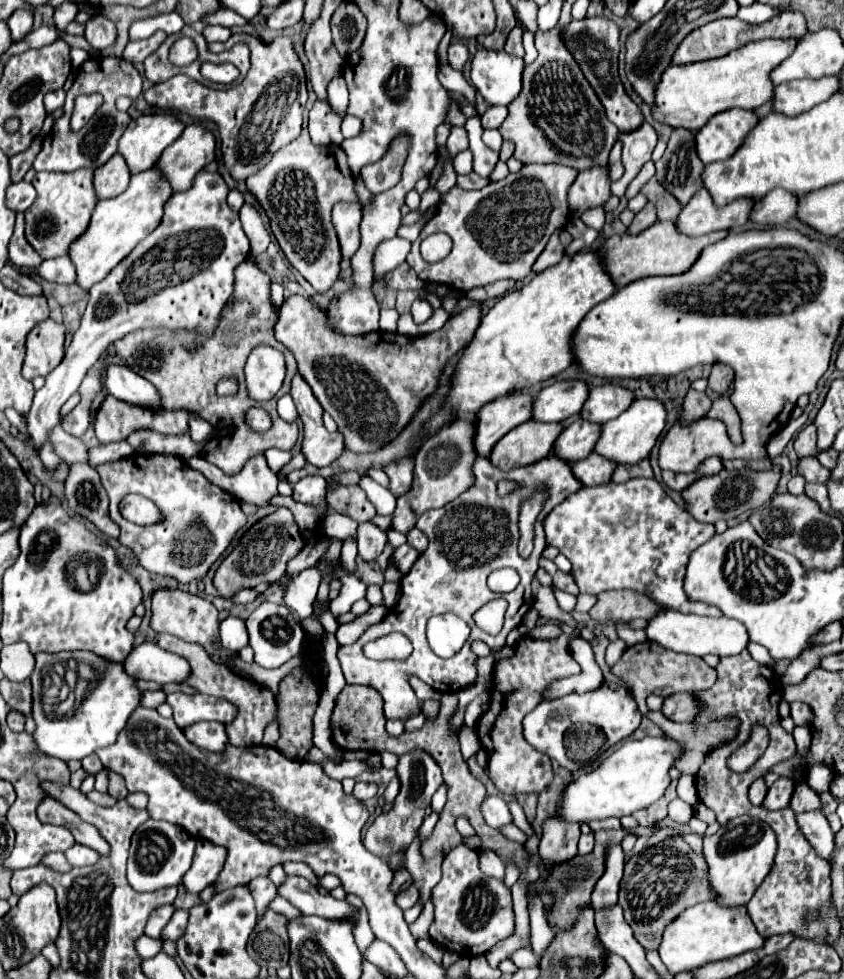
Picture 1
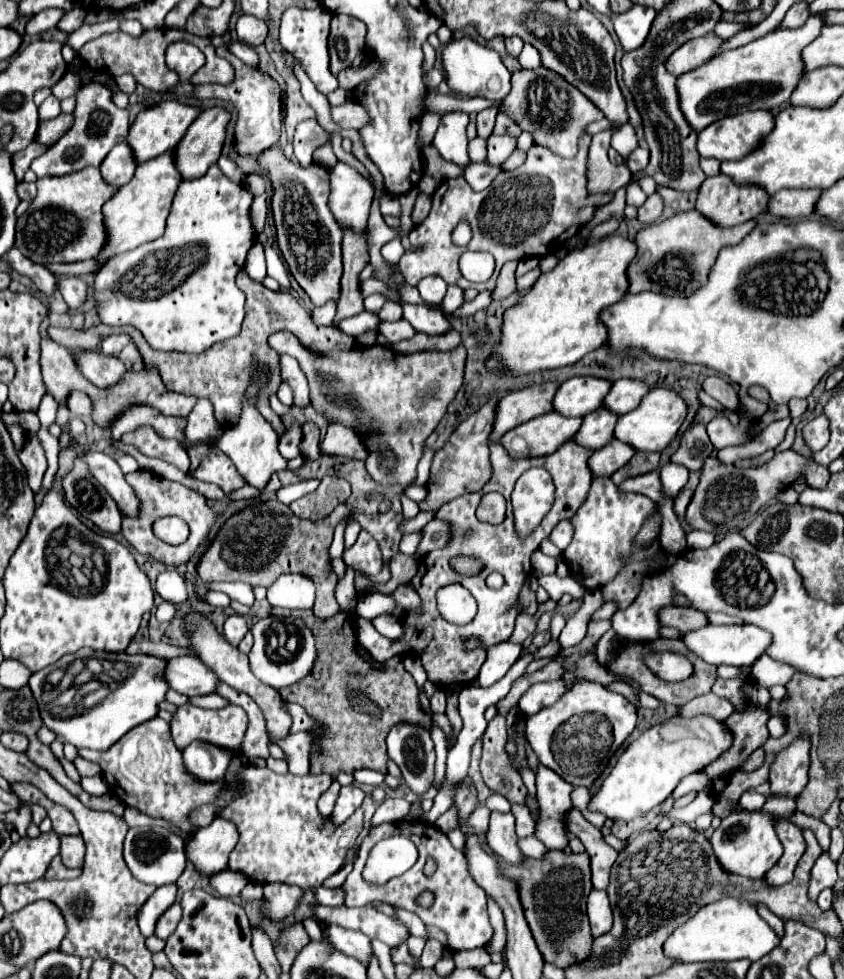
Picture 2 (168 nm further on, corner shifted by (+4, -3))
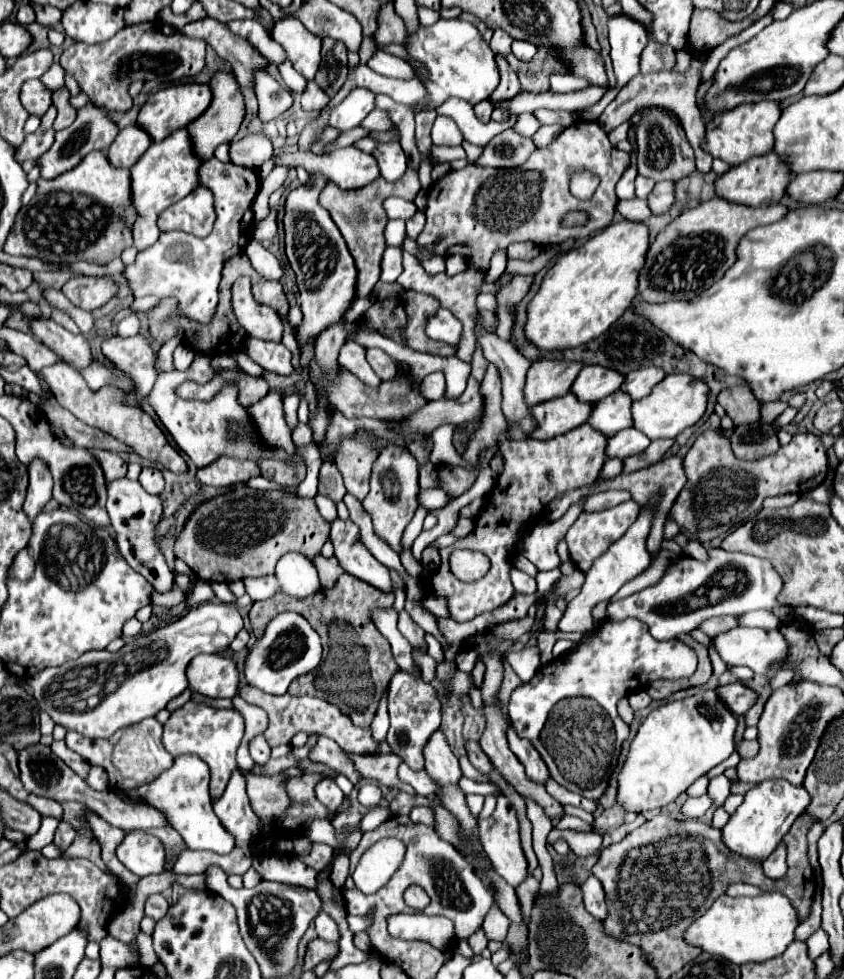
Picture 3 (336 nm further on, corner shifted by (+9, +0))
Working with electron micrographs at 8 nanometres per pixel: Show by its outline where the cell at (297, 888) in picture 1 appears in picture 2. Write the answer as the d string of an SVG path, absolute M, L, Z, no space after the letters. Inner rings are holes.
M312 905L312 913L322 925L340 925L344 929L362 931L370 939L378 939L390 947L408 939L408 929L400 919L390 919L372 907L326 907Z

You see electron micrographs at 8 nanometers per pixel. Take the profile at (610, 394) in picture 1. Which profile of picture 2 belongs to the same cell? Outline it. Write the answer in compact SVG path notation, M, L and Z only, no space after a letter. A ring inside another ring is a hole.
M618 379L612 383L606 399L602 401L602 407L606 407L616 415L624 415L636 409L646 393L648 393L646 383L632 381L632 379Z

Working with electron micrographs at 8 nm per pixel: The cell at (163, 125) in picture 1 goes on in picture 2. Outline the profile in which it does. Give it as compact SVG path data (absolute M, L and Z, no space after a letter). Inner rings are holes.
M162 101L156 107L140 111L138 117L136 117L136 121L130 125L130 133L126 137L126 143L130 145L130 149L134 153L136 165L158 157L158 155L166 153L168 149L174 149L180 143L180 139L184 137L184 133L190 127L190 123L198 115L200 115L198 107L190 107L190 105L180 103L180 101Z

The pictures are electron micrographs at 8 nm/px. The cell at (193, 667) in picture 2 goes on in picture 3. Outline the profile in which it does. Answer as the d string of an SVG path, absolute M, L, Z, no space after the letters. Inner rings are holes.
M199 654L187 670L189 688L209 698L233 698L241 670L235 660L219 654Z

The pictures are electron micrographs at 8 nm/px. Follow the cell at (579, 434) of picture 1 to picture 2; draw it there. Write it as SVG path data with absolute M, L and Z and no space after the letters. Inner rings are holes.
M600 407L598 411L588 413L584 417L582 427L572 437L572 441L580 441L580 445L584 445L586 449L596 451L596 449L600 449L612 441L614 425L616 425L616 415Z

